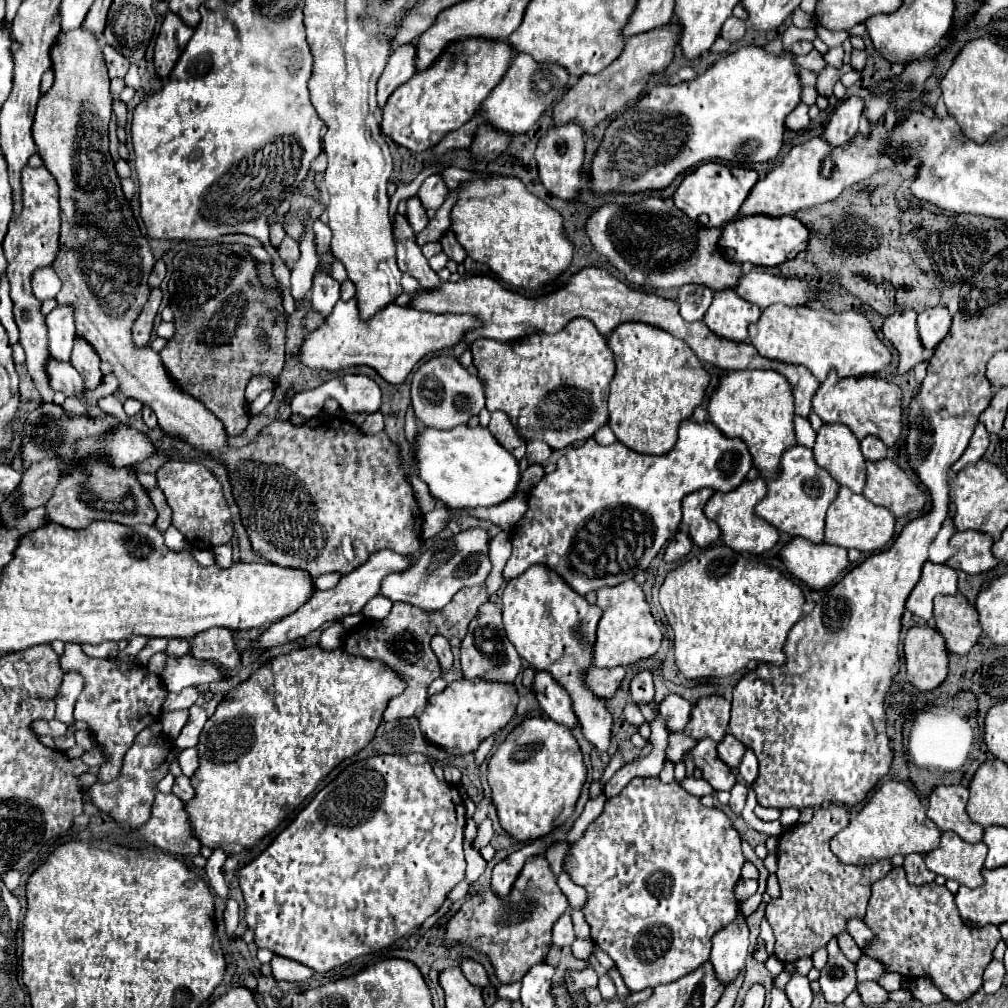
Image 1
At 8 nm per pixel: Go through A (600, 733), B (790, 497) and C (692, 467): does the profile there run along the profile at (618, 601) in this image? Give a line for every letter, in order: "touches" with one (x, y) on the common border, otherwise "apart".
A: touches (595, 632)
B: apart
C: touches (615, 585)

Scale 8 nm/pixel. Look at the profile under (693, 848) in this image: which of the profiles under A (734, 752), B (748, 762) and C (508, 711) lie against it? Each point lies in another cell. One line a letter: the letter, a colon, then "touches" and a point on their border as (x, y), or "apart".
A: apart
B: apart
C: apart

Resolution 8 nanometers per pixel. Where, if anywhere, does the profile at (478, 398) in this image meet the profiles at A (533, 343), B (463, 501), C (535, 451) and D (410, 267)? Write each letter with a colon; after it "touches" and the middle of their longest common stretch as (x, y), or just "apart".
A: touches (483, 389)
B: touches (443, 428)
C: apart
D: apart

